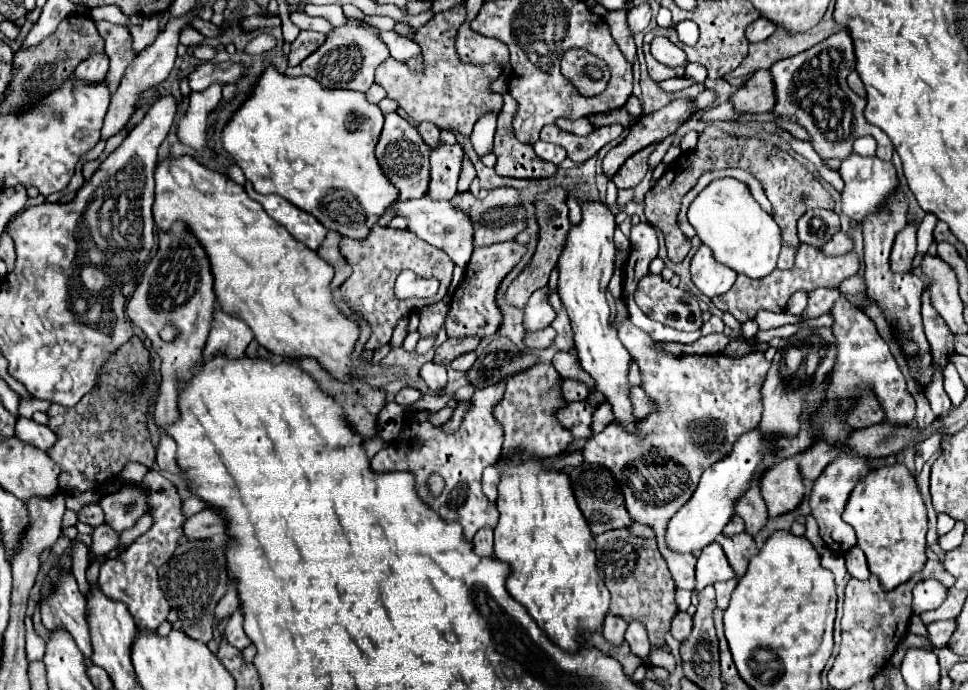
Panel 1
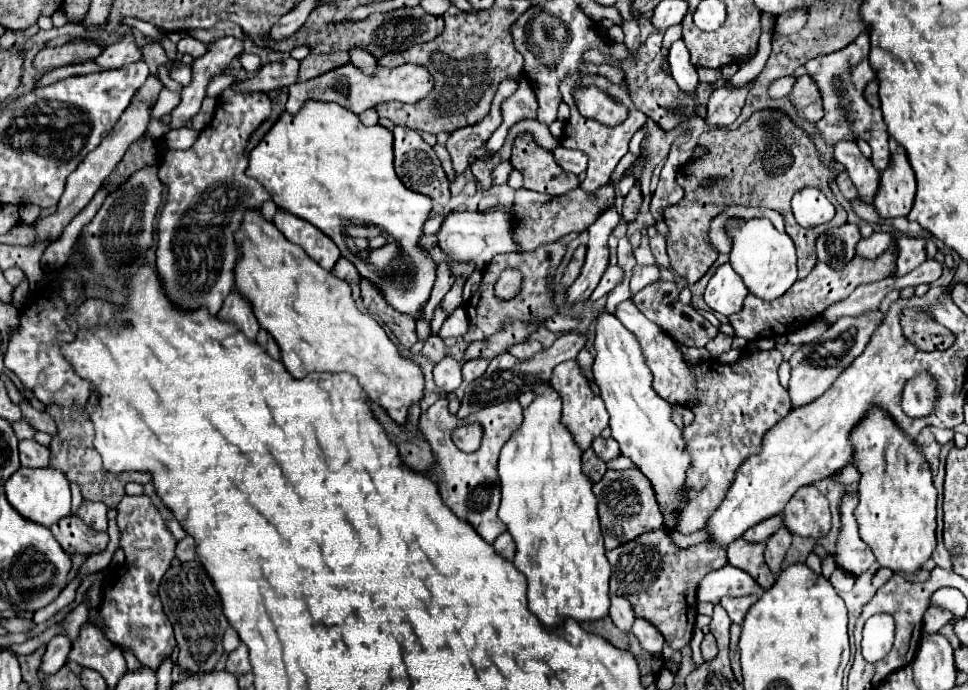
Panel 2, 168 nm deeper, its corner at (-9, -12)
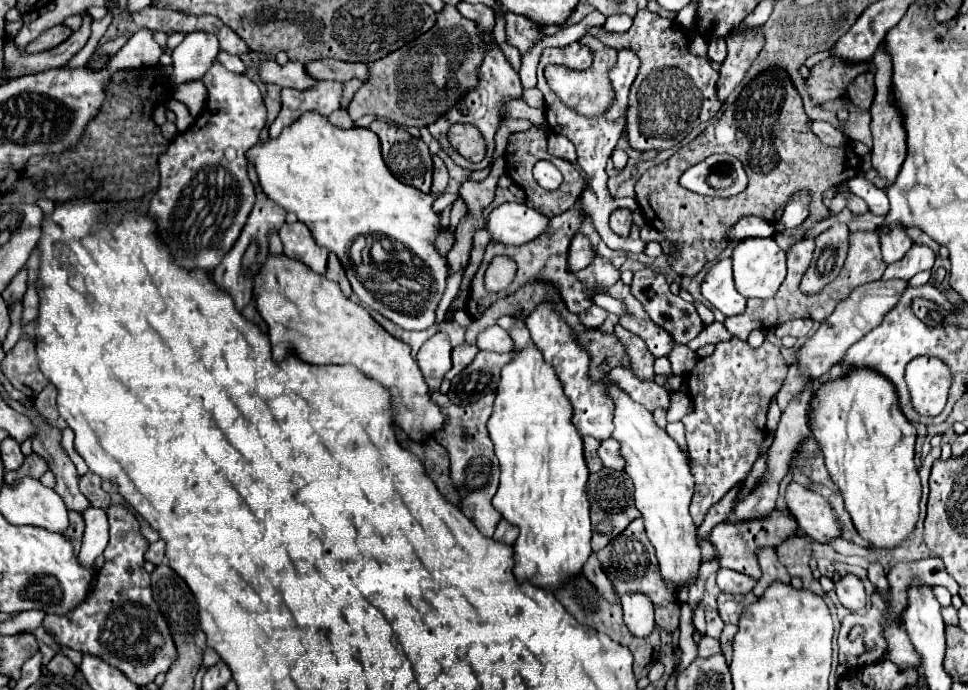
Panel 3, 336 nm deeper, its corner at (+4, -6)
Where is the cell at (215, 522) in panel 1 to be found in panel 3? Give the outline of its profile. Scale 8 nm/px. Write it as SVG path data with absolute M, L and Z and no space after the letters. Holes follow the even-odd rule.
M160 540L154 542L154 544L150 544L148 550L146 550L146 560L152 562L154 566L158 566L160 562L164 562L164 546L166 544L162 544Z

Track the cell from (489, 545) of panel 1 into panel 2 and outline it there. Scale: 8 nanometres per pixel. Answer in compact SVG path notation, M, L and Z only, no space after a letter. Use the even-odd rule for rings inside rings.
M505 532L505 534L501 534L495 542L493 542L493 548L495 548L495 552L501 556L501 558L505 558L505 560L513 560L513 556L515 556L515 542L511 540L511 534L509 532Z

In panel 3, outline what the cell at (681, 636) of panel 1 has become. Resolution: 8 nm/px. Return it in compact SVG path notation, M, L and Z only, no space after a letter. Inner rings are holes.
M704 636L704 638L700 640L700 644L698 644L698 656L710 658L710 656L714 656L714 654L718 654L718 652L720 652L720 642L718 642L716 638Z

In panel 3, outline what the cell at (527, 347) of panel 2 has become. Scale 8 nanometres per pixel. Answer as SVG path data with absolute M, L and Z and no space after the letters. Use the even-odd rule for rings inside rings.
M490 326L484 332L480 332L476 338L476 346L488 352L512 352L514 348L512 338L500 326Z

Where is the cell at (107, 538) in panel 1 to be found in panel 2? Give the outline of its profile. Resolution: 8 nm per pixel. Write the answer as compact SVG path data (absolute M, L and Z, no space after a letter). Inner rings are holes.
M65 516L63 522L57 522L55 526L51 526L51 532L67 554L79 552L87 556L91 552L99 552L107 548L109 544L107 532L97 532L89 528L79 516Z

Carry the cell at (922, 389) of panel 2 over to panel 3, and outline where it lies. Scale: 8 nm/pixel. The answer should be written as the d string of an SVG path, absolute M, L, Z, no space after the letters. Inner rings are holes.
M918 356L906 368L906 382L914 410L922 416L938 416L952 386L950 368L932 356Z

